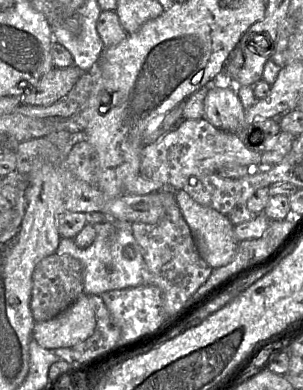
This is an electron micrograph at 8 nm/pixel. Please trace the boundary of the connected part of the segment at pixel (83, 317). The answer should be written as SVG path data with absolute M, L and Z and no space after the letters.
M81 294L75 302L56 317L34 324L32 336L45 349L73 348L89 338L96 326L96 318L89 295Z

